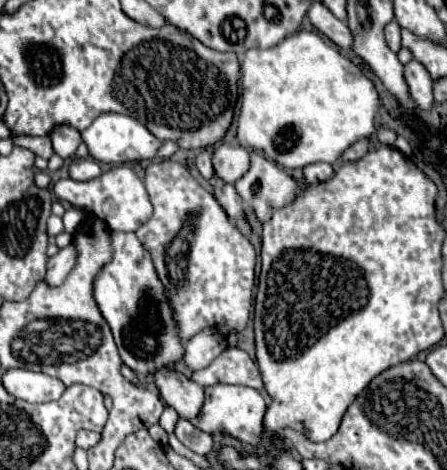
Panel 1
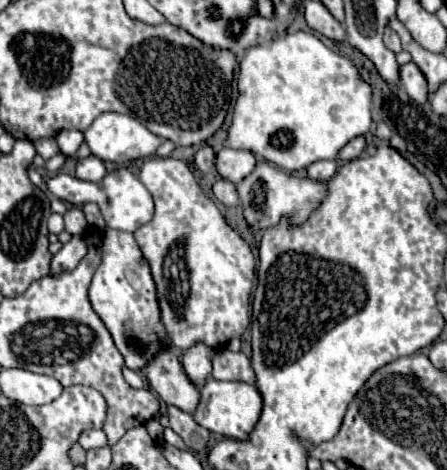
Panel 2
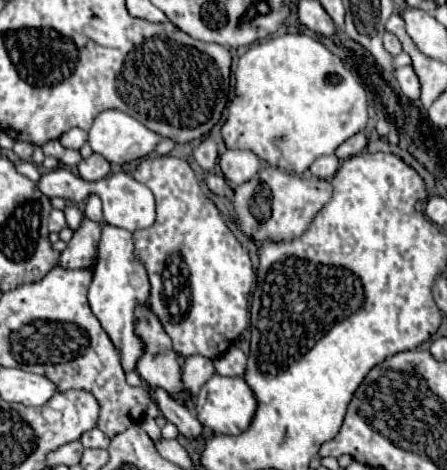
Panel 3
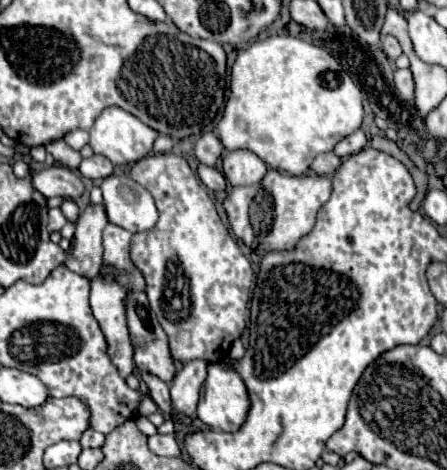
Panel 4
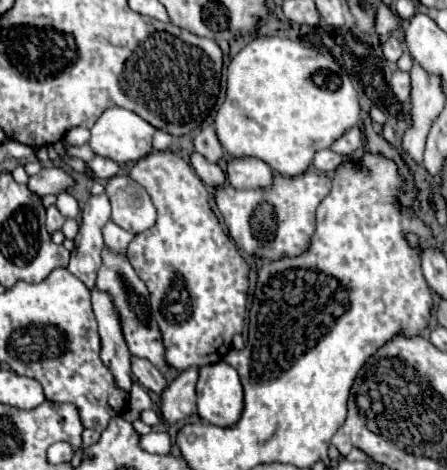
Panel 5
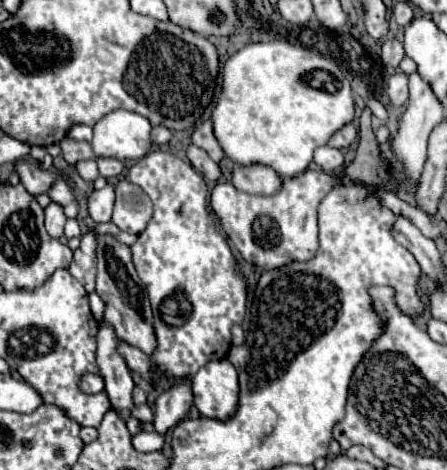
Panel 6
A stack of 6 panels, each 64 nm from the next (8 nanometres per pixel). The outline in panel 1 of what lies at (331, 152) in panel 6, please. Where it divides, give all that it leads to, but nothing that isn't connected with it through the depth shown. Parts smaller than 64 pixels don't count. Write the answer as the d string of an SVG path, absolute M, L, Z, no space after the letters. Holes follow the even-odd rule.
M310 164L304 168L304 180L306 184L320 184L330 180L334 174L330 164Z

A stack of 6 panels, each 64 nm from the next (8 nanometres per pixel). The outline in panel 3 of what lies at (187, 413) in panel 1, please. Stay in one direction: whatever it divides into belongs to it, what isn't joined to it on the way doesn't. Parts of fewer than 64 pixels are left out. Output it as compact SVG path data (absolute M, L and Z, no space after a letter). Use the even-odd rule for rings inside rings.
M142 306L136 310L136 316L140 318L140 322L136 324L136 334L144 340L146 344L146 352L144 356L140 358L138 362L138 368L136 372L150 384L150 388L164 388L176 402L180 404L186 404L192 396L190 392L184 388L184 382L182 382L182 370L180 370L180 364L178 364L178 354L174 352L172 348L172 340L168 338L168 334L164 332L160 320L156 318L156 314L150 312L150 308Z

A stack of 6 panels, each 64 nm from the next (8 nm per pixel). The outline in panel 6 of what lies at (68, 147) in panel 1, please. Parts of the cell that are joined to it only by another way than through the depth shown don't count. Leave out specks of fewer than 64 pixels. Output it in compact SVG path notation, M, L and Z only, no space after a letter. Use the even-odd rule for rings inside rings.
M78 124L78 126L72 126L70 128L68 136L72 140L86 140L86 142L90 142L92 140L92 128L90 126L84 126L84 124Z

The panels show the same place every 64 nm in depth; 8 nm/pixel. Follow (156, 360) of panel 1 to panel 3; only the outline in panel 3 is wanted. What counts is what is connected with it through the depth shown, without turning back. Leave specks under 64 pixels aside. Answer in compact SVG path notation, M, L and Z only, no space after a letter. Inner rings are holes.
M106 224L102 228L102 238L98 244L98 264L94 268L94 280L88 290L88 302L94 312L94 316L100 320L102 328L114 342L116 350L122 356L122 368L126 372L136 368L136 362L144 354L144 342L136 336L136 306L148 304L150 296L150 280L146 274L144 264L134 254L134 242L132 242L132 232L116 228Z

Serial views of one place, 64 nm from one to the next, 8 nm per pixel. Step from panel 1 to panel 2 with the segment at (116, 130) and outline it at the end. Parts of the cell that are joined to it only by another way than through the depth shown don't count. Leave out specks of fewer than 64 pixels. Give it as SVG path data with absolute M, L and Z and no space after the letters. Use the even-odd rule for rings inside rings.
M104 112L100 114L92 126L84 132L84 140L90 146L90 152L104 160L104 162L114 162L114 164L122 164L122 162L130 162L136 158L148 158L156 154L156 148L162 144L162 138L158 138L156 134L152 134L148 128L144 128L136 118L132 116L124 116L118 112Z

